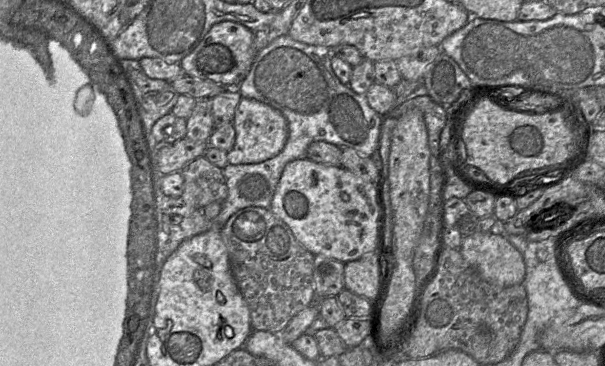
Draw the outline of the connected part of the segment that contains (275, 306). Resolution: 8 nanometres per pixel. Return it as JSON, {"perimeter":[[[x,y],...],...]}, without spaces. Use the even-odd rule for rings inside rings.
{"perimeter":[[[247,207],[234,213],[222,228],[221,237],[228,251],[232,275],[248,305],[253,330],[282,333],[290,320],[314,301],[315,255],[296,240],[288,225],[269,208]]]}

